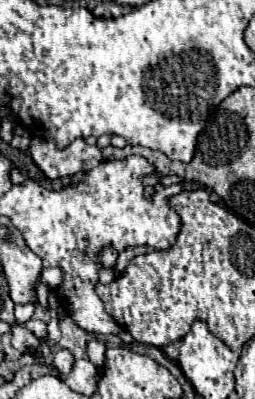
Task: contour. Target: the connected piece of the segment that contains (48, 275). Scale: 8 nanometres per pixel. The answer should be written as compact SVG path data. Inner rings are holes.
M47 268L47 270L43 270L43 274L41 274L41 278L38 279L36 283L36 288L39 284L47 284L49 289L56 288L63 279L62 271L57 270L57 268Z

